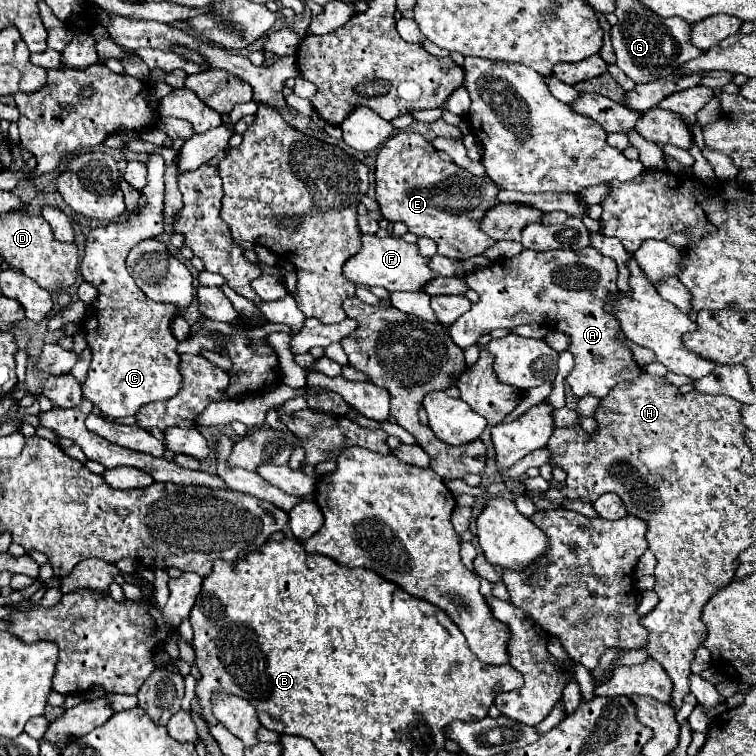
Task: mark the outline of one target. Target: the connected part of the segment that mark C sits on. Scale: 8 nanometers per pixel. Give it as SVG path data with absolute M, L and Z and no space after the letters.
M150 154L148 158L148 186L142 190L148 208L140 208L136 214L132 214L128 220L110 222L106 226L94 228L88 234L86 240L86 252L80 262L80 272L86 282L94 284L100 292L98 300L88 306L86 318L82 320L82 326L86 328L86 340L92 348L92 364L88 368L88 376L82 382L82 394L88 398L94 406L102 410L102 414L110 418L124 418L132 416L142 404L156 402L156 400L168 400L172 398L178 388L182 386L182 376L178 372L178 340L172 336L170 322L176 316L176 306L170 306L166 302L154 302L150 300L134 282L134 278L126 270L126 256L128 252L146 238L156 238L162 232L162 198L164 198L164 160L158 154Z

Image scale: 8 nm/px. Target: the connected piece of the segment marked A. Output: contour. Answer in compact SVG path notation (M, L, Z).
M584 248L584 250L548 250L548 252L534 252L534 250L522 250L520 256L506 258L502 262L492 262L488 268L478 270L474 274L468 274L464 280L466 284L480 294L480 302L474 304L462 318L458 318L450 326L450 336L452 340L464 350L472 344L482 334L492 332L494 328L506 328L514 330L516 326L522 324L548 324L556 326L556 330L572 336L572 348L568 348L574 354L574 370L566 378L572 392L578 398L584 396L596 396L604 398L610 388L614 388L622 380L634 380L638 376L638 368L634 366L632 352L618 342L614 336L620 330L618 320L614 318L612 312L606 310L606 300L608 296L618 296L618 286L616 286L616 276L618 268L612 258L606 258L598 254L594 248Z

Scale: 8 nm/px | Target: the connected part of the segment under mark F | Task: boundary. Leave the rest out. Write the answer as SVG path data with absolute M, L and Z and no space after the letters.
M362 234L362 250L344 264L344 276L352 280L356 286L364 286L364 288L382 286L388 292L396 292L396 290L420 292L424 290L426 282L438 276L434 270L430 270L428 262L430 260L418 252L416 244L408 244L402 238L394 238L394 236L378 238L378 236Z

